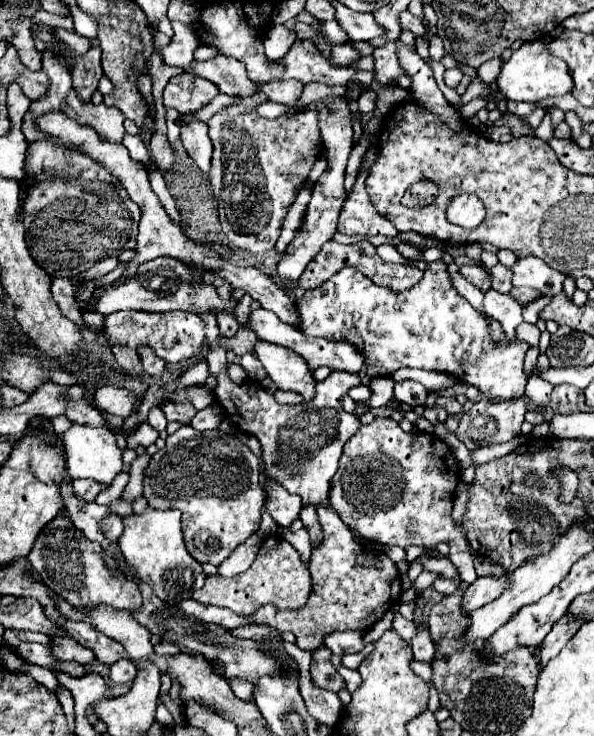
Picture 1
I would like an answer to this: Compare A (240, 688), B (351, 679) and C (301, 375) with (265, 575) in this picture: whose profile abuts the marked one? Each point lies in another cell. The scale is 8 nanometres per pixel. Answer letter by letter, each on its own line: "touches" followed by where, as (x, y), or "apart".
A: apart
B: apart
C: apart

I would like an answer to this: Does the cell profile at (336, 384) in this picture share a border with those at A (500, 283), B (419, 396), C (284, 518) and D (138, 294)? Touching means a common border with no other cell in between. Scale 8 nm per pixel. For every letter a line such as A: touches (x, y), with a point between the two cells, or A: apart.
A: apart
B: apart
C: touches (286, 489)
D: touches (207, 310)

